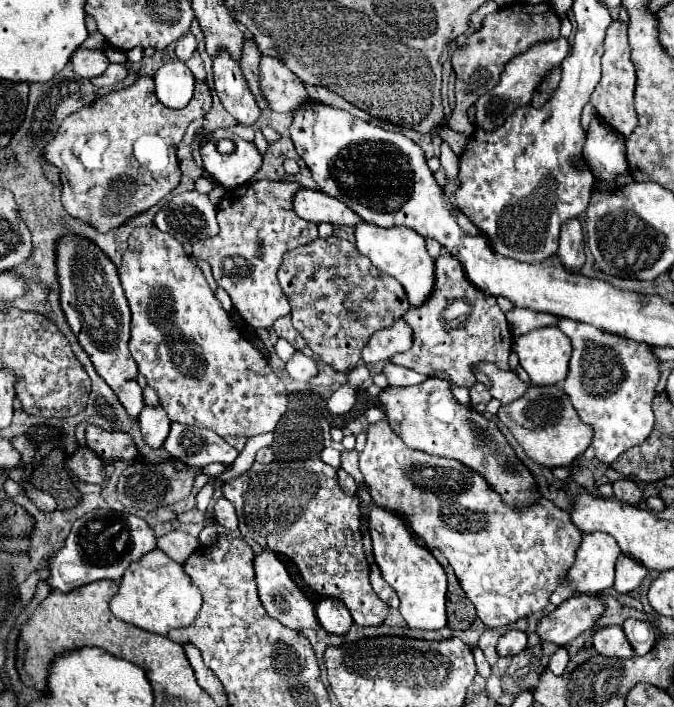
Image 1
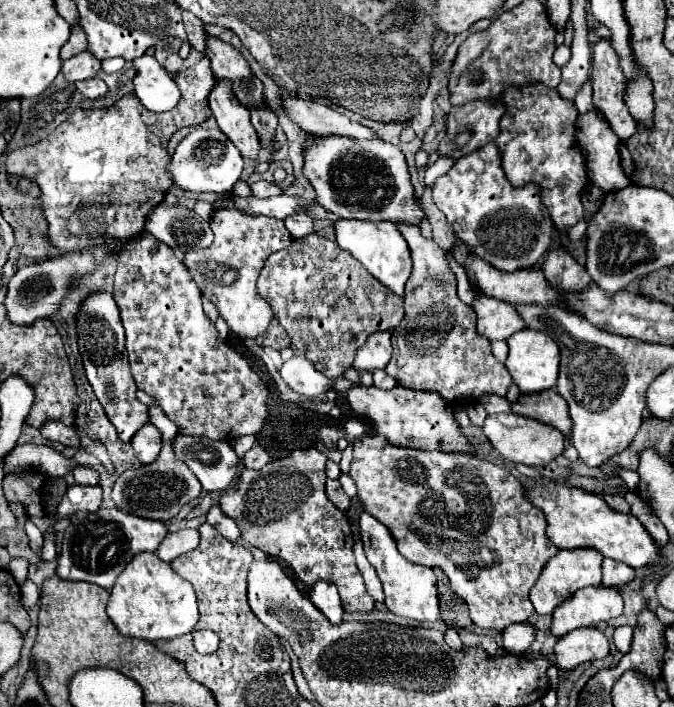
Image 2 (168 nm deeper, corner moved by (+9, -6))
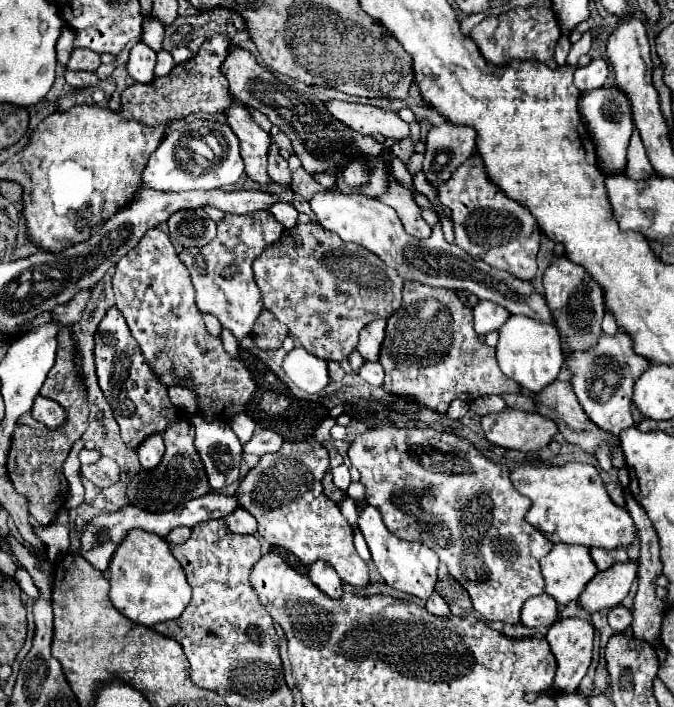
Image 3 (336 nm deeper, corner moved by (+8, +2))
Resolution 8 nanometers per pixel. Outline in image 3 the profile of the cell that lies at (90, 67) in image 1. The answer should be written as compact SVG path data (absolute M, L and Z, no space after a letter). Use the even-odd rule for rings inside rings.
M75 48L67 62L67 70L97 70L101 64L99 54L83 48Z

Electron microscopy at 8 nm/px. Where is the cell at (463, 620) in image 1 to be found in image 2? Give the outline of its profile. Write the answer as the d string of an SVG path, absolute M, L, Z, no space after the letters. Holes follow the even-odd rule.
M434 568L438 576L438 594L440 594L440 616L448 626L458 626L458 628L470 628L472 620L468 616L468 606L462 598L454 594L448 586L448 576L440 570Z

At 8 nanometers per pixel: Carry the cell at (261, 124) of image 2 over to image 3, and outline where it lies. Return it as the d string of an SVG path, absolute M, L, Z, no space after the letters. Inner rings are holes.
M271 138L271 148L269 148L269 176L273 182L277 182L285 188L291 186L291 170L287 166L287 160L281 158L279 148L273 138Z

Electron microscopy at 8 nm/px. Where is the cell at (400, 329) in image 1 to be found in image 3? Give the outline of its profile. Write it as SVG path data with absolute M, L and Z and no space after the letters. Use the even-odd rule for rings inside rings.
M375 320L375 322L367 324L363 328L363 332L359 334L357 352L369 362L377 362L379 360L379 352L381 352L383 336L385 336L385 320Z

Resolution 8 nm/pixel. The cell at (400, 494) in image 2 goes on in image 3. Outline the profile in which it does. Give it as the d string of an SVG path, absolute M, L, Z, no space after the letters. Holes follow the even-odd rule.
M381 426L381 428L373 428L373 430L367 430L365 434L357 436L353 440L353 444L349 446L349 454L350 458L353 459L352 466L357 468L359 474L363 474L361 476L361 484L365 486L365 500L381 512L385 526L397 538L401 538L401 540L419 542L419 544L429 546L433 552L437 552L439 560L447 566L447 570L451 572L451 576L469 592L471 602L473 602L473 608L479 614L483 614L485 620L517 624L523 602L529 600L529 598L533 598L533 596L543 594L543 576L541 576L541 570L539 570L539 560L545 554L549 554L549 550L553 548L553 544L551 544L551 540L547 540L547 536L543 536L543 532L539 532L535 526L527 524L525 514L527 514L527 506L531 506L531 502L513 488L511 478L509 478L511 472L505 470L501 464L485 458L483 452L473 442L469 442L467 438L459 438L453 432L441 432L441 430L433 430L433 428L395 428L395 426ZM465 554L475 556L475 560L463 560Z

